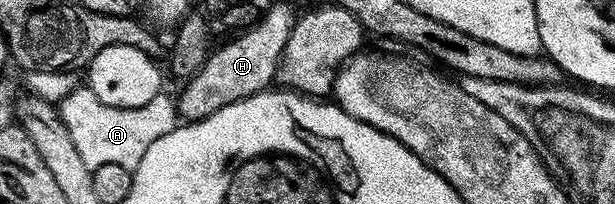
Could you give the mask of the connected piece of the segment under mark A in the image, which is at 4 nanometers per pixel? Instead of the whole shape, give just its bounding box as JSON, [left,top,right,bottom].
[58,86,181,169]

